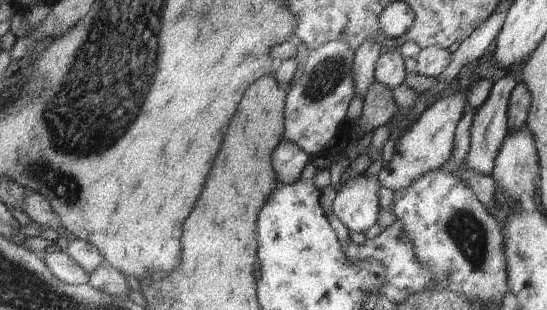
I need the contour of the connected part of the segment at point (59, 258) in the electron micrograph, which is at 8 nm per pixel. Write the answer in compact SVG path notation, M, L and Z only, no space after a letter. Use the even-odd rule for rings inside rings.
M52 248L41 253L41 255L53 273L62 281L75 286L90 284L91 274L86 272L84 267L72 259L67 252Z

